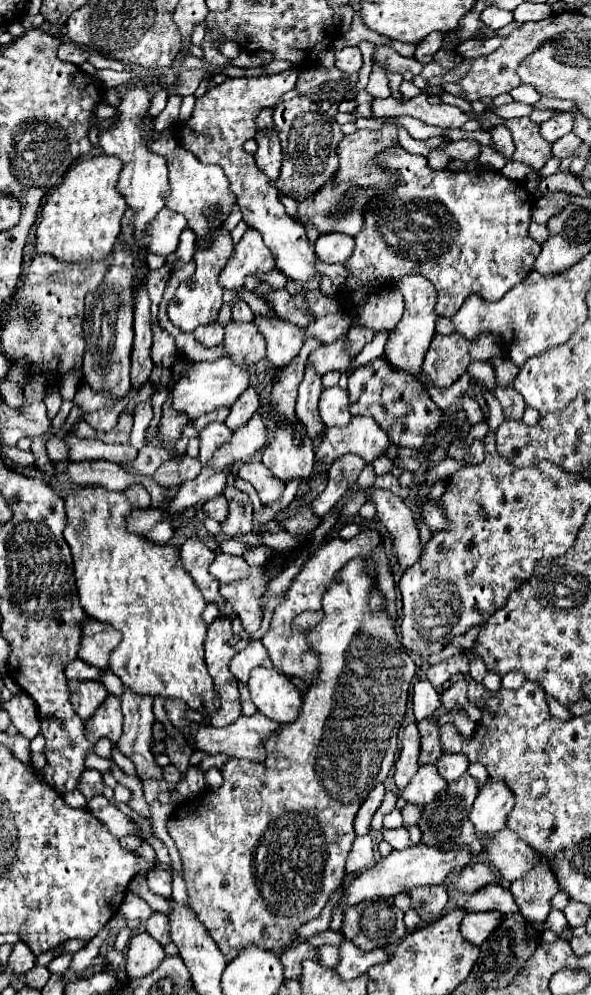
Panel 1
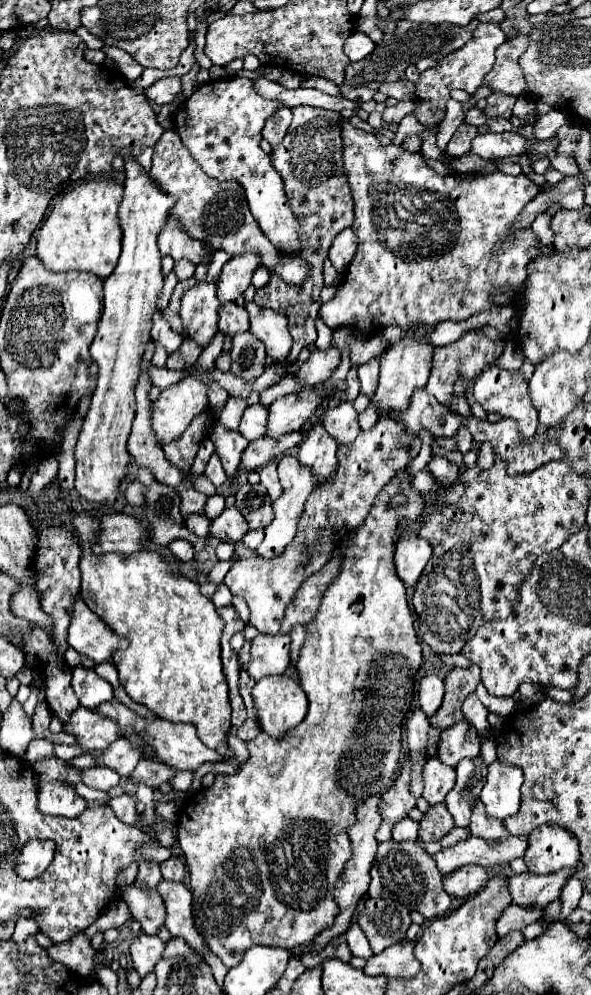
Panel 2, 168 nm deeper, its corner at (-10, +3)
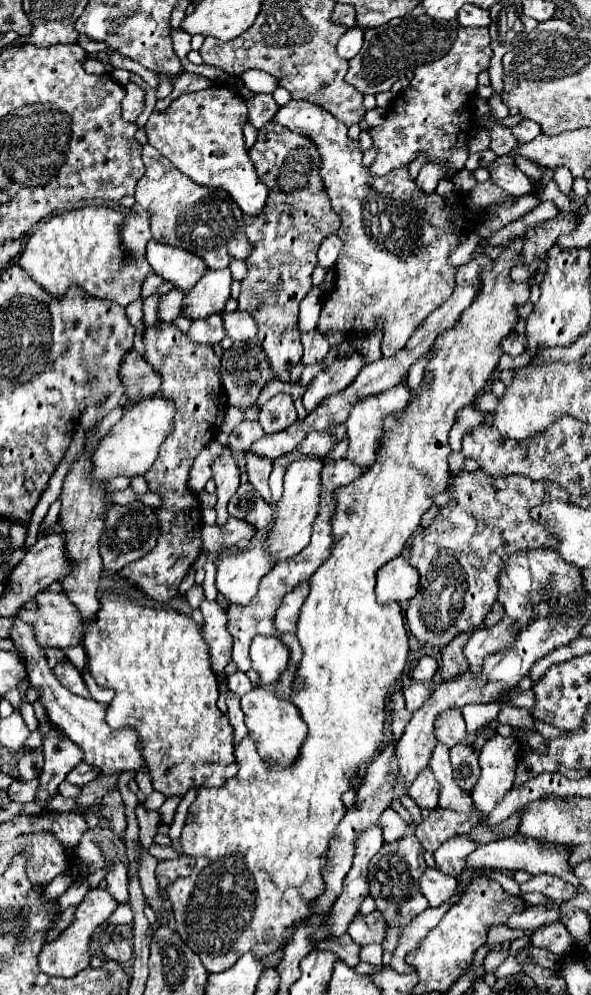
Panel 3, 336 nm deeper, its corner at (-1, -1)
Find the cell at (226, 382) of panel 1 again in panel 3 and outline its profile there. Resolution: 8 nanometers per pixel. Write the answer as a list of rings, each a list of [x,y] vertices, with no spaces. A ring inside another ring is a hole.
[[[155,397],[149,401],[141,401],[135,407],[127,409],[125,415],[113,425],[105,439],[101,439],[99,447],[93,453],[93,477],[97,481],[109,481],[113,477],[135,477],[145,475],[157,459],[157,451],[163,439],[171,433],[171,419],[175,415],[175,407],[171,407],[169,399]]]

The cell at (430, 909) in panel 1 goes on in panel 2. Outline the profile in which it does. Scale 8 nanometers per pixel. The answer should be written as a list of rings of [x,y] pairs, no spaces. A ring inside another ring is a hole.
[[[386,841],[378,845],[378,853],[370,871],[370,897],[382,897],[382,899],[398,899],[404,903],[410,911],[416,909],[426,919],[436,919],[444,915],[452,903],[450,895],[442,887],[442,875],[436,871],[436,865],[432,863],[432,857],[416,845],[416,841]]]

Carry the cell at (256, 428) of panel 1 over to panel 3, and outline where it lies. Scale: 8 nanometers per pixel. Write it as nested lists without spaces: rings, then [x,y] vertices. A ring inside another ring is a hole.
[[[351,353],[337,359],[329,369],[315,375],[303,397],[305,409],[313,411],[325,397],[335,395],[345,387],[349,387],[359,375],[359,371],[363,369],[363,365],[365,365],[363,357],[359,353]]]

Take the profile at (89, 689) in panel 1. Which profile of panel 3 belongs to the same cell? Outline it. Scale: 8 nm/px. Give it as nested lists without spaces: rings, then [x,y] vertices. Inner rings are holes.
[[[61,661],[59,665],[53,667],[53,673],[59,679],[59,683],[63,687],[67,687],[71,693],[75,693],[79,697],[87,697],[87,687],[83,685],[83,677],[81,677],[79,669],[73,663]]]

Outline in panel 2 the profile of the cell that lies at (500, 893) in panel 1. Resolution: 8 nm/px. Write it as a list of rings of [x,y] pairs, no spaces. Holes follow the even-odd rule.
[[[560,871],[556,875],[534,875],[534,873],[522,873],[512,875],[508,879],[508,891],[512,897],[512,903],[520,907],[546,907],[554,899],[558,899],[560,889],[568,881],[572,871]]]

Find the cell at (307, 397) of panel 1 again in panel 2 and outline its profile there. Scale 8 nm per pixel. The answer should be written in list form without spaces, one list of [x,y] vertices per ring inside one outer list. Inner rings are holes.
[[[318,421],[306,431],[304,441],[300,443],[298,449],[298,459],[300,463],[310,465],[314,469],[318,483],[322,483],[324,479],[334,475],[336,449],[338,449],[338,441],[332,435],[328,435],[322,421]]]

